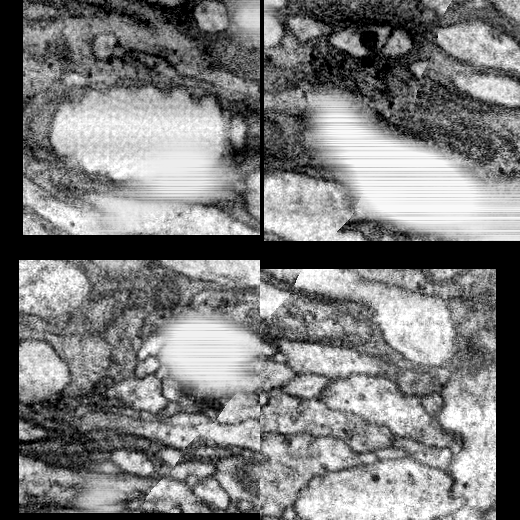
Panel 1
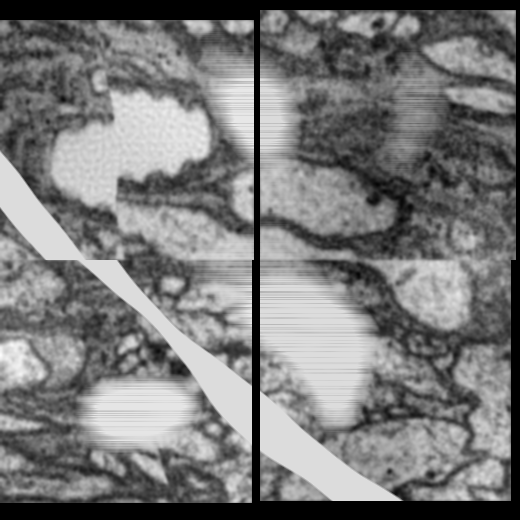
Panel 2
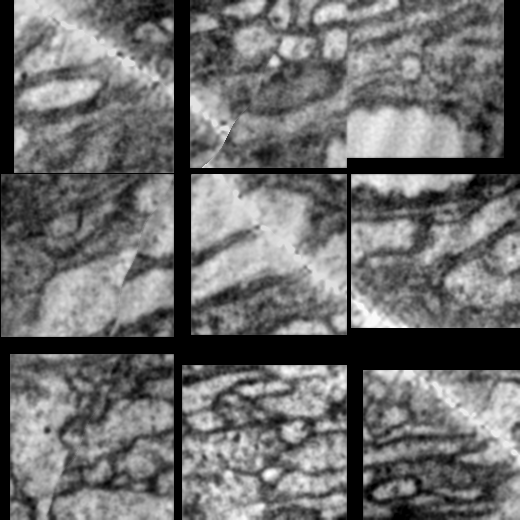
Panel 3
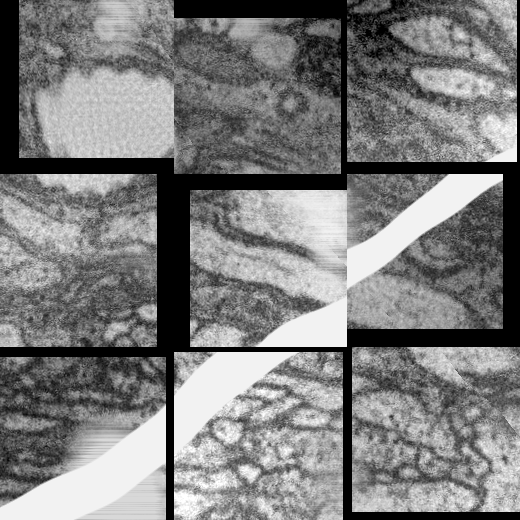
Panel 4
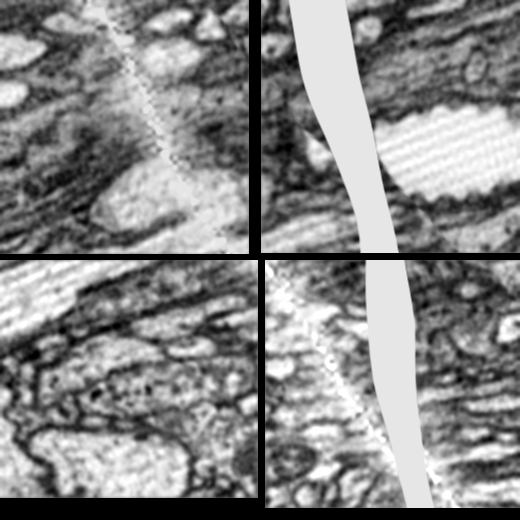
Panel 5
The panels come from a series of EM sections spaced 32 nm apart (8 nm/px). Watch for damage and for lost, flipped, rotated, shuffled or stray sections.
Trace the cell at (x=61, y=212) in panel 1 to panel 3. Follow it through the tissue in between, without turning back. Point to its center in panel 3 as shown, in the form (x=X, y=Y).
(x=445, y=240)

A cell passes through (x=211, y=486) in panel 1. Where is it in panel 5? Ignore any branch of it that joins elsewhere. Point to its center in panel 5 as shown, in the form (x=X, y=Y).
(x=305, y=497)

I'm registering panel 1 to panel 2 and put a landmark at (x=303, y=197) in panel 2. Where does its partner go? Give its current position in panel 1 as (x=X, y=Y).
(x=296, y=210)

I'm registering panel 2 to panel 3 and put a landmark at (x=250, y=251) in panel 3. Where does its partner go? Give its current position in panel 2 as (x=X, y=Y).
(x=269, y=236)

